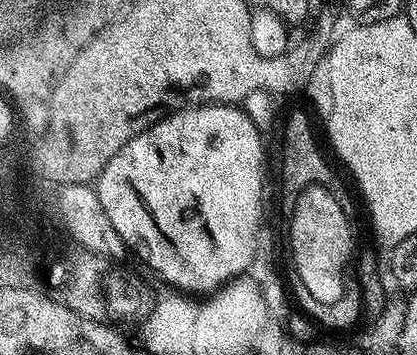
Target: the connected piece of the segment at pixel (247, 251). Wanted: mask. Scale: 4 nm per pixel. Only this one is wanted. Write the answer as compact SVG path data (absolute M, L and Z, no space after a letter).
M192 105L180 109L149 127L141 135L129 139L113 159L99 172L93 188L100 197L105 214L113 223L113 229L124 241L126 248L133 251L160 277L171 284L170 288L182 291L187 295L207 295L224 286L228 281L244 276L253 263L253 255L257 246L257 233L263 220L263 137L264 134L245 115L242 108L233 105Z

